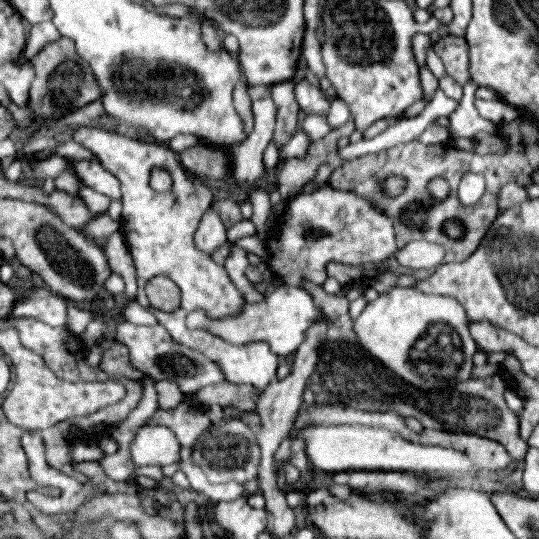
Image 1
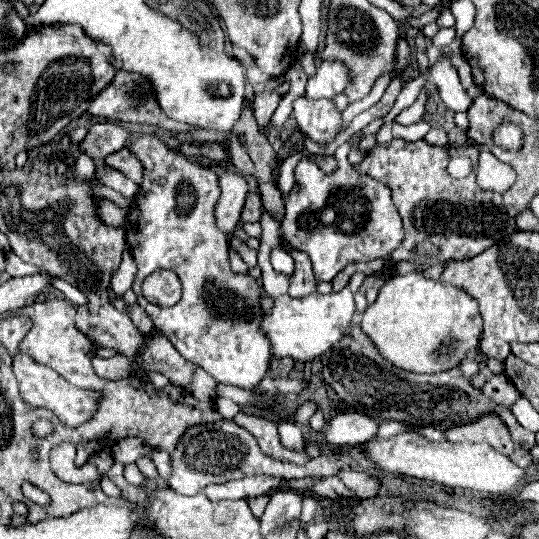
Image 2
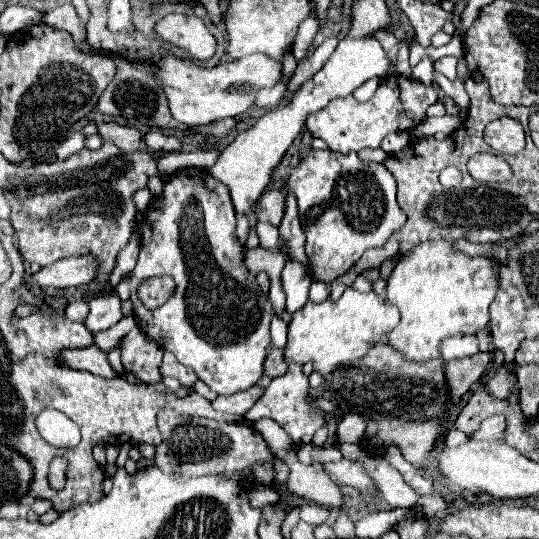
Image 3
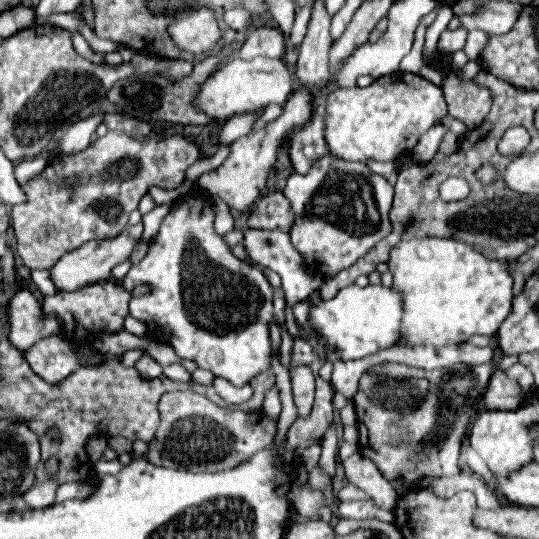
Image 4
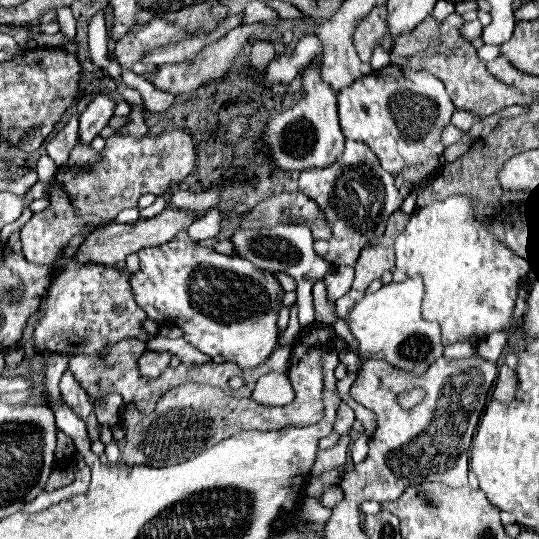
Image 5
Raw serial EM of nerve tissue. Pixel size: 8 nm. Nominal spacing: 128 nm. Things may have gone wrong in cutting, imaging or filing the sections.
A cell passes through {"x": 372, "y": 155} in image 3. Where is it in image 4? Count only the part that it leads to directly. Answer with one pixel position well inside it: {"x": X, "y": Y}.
{"x": 389, "y": 170}

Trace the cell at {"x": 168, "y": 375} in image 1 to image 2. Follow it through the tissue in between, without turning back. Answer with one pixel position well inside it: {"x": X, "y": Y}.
{"x": 160, "y": 356}

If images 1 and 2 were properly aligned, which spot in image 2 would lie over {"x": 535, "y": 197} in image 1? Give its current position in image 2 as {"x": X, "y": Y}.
{"x": 535, "y": 203}

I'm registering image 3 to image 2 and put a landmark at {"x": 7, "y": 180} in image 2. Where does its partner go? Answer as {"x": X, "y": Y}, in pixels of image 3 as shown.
{"x": 13, "y": 182}

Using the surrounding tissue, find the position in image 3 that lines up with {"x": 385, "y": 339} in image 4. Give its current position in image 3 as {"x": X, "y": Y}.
{"x": 386, "y": 340}

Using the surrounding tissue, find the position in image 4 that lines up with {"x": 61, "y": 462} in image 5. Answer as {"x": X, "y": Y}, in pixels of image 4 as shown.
{"x": 63, "y": 460}

